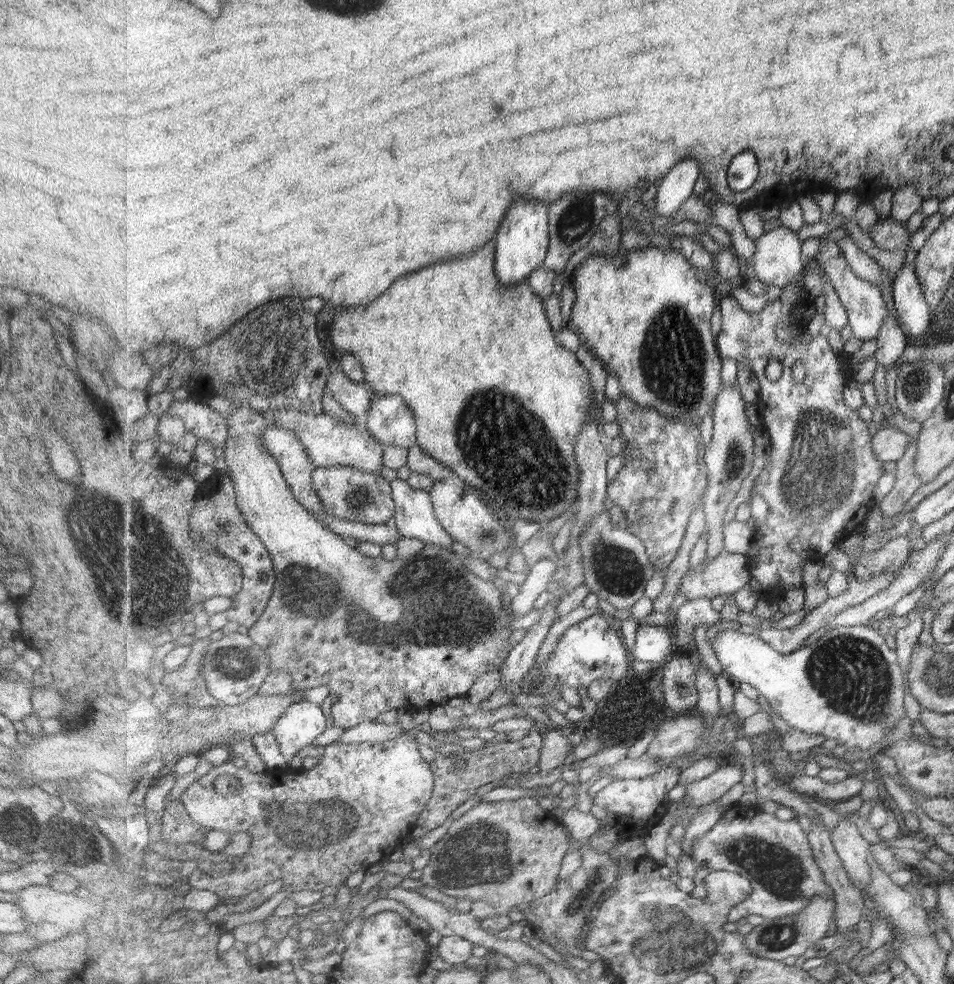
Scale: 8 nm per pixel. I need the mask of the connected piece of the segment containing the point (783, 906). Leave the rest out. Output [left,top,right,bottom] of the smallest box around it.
[692,803,835,923]

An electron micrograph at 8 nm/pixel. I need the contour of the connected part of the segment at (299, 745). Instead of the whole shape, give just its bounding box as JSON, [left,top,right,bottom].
[273,700,329,761]

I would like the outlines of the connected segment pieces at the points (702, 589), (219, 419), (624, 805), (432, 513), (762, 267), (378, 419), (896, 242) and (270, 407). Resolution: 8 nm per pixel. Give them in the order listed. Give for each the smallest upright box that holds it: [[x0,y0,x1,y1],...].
[[680,549,750,598],[167,399,229,452],[593,769,681,838],[390,478,456,550],[747,225,806,290],[366,392,418,450],[868,217,911,251],[177,298,329,413]]

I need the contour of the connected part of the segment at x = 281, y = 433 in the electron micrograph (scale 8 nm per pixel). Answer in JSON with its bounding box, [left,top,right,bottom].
[262,427,327,516]

